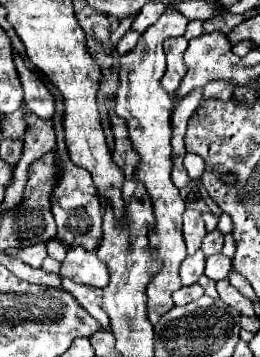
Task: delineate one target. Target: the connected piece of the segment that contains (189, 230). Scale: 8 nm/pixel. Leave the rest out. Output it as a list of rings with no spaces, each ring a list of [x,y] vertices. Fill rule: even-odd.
[[[186,209],[184,211],[184,229],[182,231],[184,231],[184,241],[186,241],[186,247],[188,247],[188,255],[194,255],[200,249],[202,239],[206,235],[202,213],[194,211],[194,209]]]

